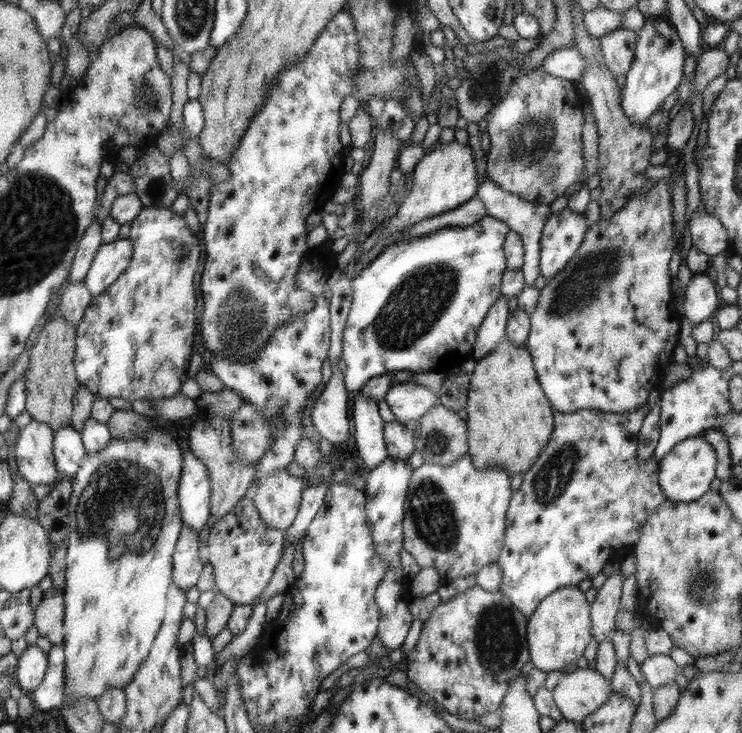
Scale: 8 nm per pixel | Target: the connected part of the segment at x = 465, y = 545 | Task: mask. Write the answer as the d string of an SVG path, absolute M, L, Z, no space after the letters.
M467 454L452 466L424 463L413 470L405 503L404 546L421 568L435 568L444 582L476 575L487 564L496 563L504 551L504 530L508 530L508 504L510 504L510 478L505 468L491 466L476 468L472 456Z

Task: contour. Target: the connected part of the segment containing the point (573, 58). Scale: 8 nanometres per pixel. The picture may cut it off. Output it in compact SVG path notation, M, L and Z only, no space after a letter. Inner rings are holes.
M574 47L559 48L551 52L542 62L542 70L558 78L577 81L586 71L586 62L579 50Z

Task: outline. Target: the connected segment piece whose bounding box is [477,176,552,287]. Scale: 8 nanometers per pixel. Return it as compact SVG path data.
M487 176L481 180L481 186L477 190L477 197L484 203L488 216L497 217L498 220L505 221L509 225L510 230L517 232L521 236L524 247L523 266L521 270L524 274L525 284L531 287L535 284L539 274L540 241L544 225L547 223L548 217L552 214L550 205L536 204L535 202L522 200L522 197L502 190Z

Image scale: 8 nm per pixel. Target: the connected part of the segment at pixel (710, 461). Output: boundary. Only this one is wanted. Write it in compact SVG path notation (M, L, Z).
M696 435L676 444L660 461L660 485L670 501L692 502L710 490L712 480L716 480L717 452L704 436Z

